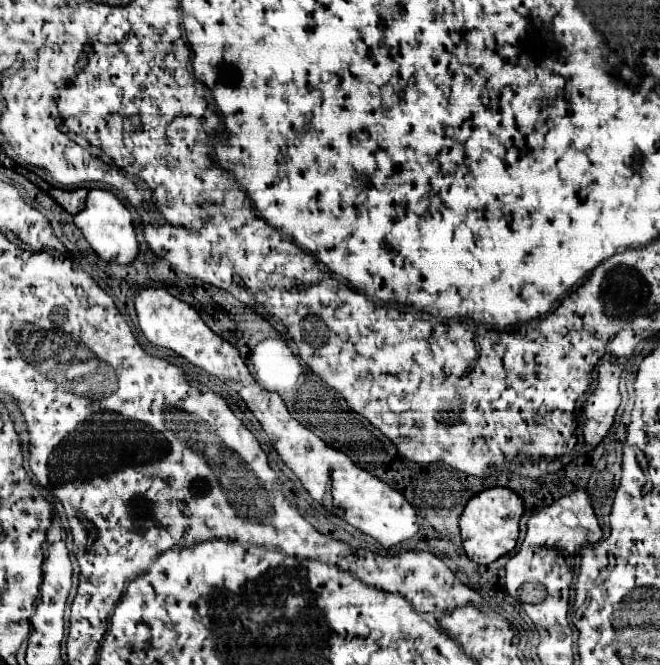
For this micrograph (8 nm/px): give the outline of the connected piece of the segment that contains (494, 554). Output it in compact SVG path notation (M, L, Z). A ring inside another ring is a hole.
M507 487L485 489L477 493L475 497L471 497L459 521L465 555L479 565L489 565L495 559L513 551L513 547L517 545L517 537L519 537L521 515L523 515L523 499Z

